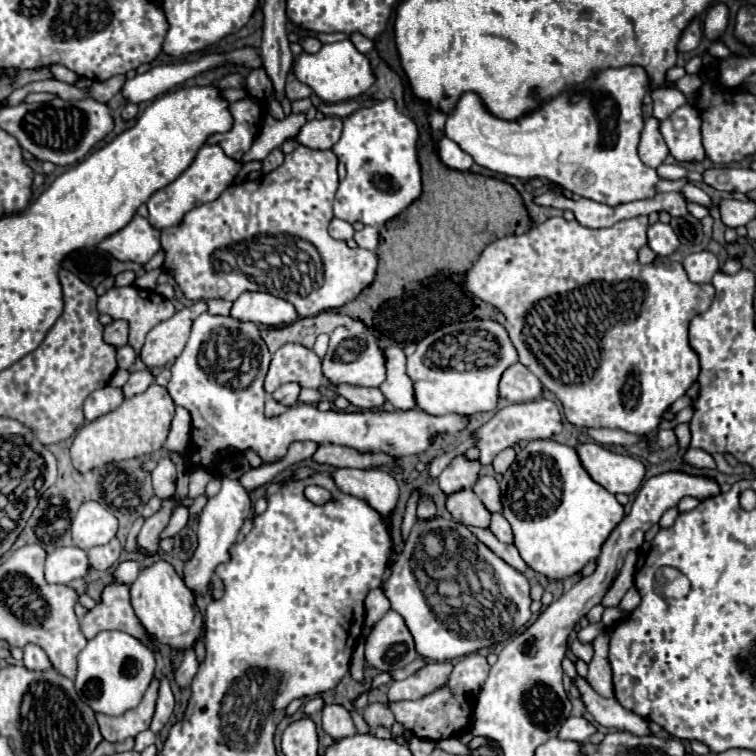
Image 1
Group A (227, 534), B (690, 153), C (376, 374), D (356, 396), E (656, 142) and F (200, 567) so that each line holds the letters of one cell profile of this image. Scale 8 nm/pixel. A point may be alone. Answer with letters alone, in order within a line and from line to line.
A F
B
C
D
E

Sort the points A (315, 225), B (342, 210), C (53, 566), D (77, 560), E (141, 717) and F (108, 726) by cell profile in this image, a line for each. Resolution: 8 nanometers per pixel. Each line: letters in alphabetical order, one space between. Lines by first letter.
A
B
C D
E F

